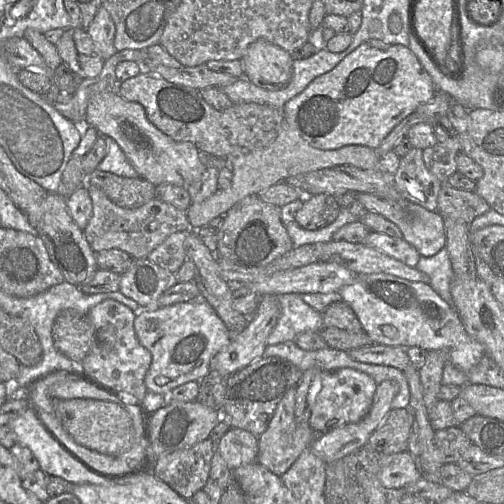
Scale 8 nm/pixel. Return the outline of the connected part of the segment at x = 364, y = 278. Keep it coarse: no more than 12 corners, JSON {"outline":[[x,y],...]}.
{"outline":[[389,274],[339,291],[373,344],[486,356],[433,288]]}

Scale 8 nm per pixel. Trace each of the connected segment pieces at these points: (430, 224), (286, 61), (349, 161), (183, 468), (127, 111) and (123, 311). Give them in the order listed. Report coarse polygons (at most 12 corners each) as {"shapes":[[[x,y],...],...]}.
{"shapes":[[[348,191],[340,208],[354,200],[396,224],[421,256],[446,247],[445,221],[405,198],[389,200]],[[264,39],[240,60],[245,78],[277,91],[291,81],[290,53]],[[286,123],[265,148],[229,158],[230,186],[189,206],[207,226],[288,177],[340,165],[379,170],[375,149],[314,148]],[[207,438],[156,459],[152,473],[186,500],[210,478]],[[116,90],[96,94],[85,123],[114,140],[139,177],[188,186],[208,168],[190,142],[148,120]],[[106,299],[79,375],[142,400],[151,354],[134,311]]]}

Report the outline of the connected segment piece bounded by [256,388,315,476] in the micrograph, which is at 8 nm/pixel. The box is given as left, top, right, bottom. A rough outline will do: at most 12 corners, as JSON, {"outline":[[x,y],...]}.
{"outline":[[296,388],[258,437],[257,460],[283,475],[315,431],[295,418]]}

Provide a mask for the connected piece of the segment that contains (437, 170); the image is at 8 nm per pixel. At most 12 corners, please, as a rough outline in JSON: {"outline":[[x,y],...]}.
{"outline":[[459,134],[423,150],[443,183],[457,171]]}

